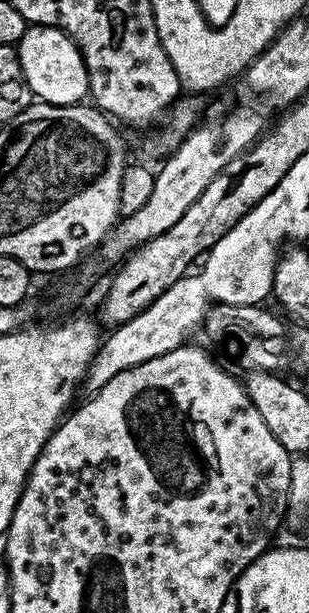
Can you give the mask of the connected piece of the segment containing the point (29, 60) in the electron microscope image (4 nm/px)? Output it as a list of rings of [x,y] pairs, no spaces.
[[[28,26],[17,45],[19,65],[32,97],[45,104],[77,104],[89,96],[89,74],[79,47],[60,28]]]

